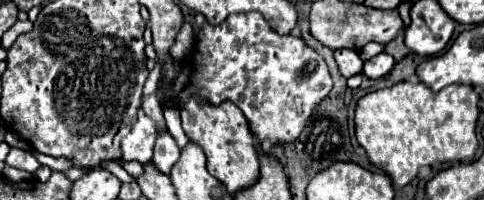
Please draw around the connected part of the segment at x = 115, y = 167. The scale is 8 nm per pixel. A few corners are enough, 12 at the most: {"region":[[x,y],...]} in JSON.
{"region":[[116,161],[103,162],[101,167],[112,172],[122,183],[136,181]]}

